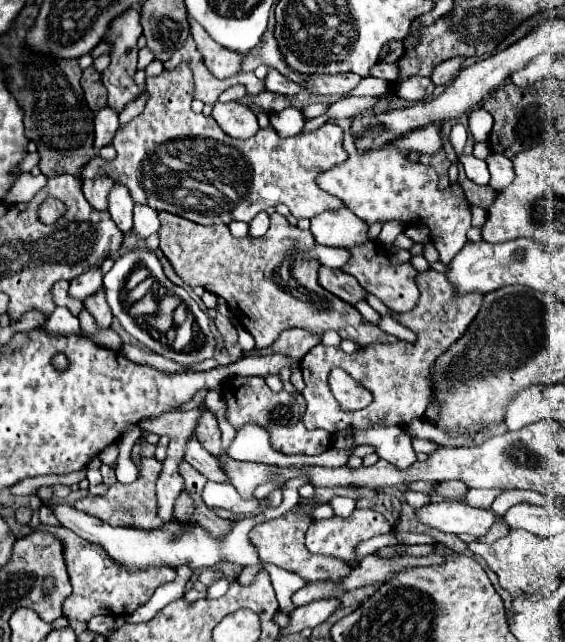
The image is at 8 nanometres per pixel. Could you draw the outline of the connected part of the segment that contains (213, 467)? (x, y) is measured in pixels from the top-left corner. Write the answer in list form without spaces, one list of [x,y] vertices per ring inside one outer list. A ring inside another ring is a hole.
[[[192,436],[188,440],[186,462],[192,464],[200,474],[204,474],[212,482],[230,482],[230,478],[222,470],[222,464],[200,446],[200,442],[196,440],[196,436]]]

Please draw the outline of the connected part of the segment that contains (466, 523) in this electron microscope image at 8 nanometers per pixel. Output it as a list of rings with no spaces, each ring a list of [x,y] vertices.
[[[430,502],[418,512],[420,522],[450,534],[470,534],[482,538],[494,524],[494,514],[484,508],[474,508],[464,502]]]

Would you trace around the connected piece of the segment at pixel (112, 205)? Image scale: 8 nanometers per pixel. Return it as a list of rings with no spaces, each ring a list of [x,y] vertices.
[[[114,184],[112,194],[108,198],[108,212],[122,232],[132,230],[132,208],[134,208],[134,202],[132,202],[128,190]]]

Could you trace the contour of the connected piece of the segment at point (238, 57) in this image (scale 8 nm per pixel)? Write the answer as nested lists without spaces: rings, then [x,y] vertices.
[[[190,20],[190,26],[192,26],[190,32],[196,40],[196,46],[198,46],[200,54],[204,56],[208,70],[212,70],[212,74],[216,78],[228,78],[228,76],[238,74],[242,70],[244,54],[238,54],[234,50],[226,50],[224,46],[216,44],[198,22]]]

